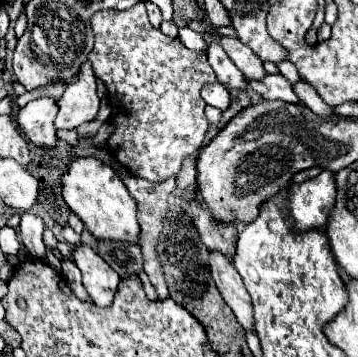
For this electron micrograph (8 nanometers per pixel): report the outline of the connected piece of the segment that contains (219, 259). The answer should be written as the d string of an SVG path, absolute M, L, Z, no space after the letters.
M213 253L209 255L209 273L211 279L215 281L221 297L225 303L233 309L235 317L245 329L253 329L253 307L251 307L251 297L241 281L241 275L237 269L227 261L223 253Z

